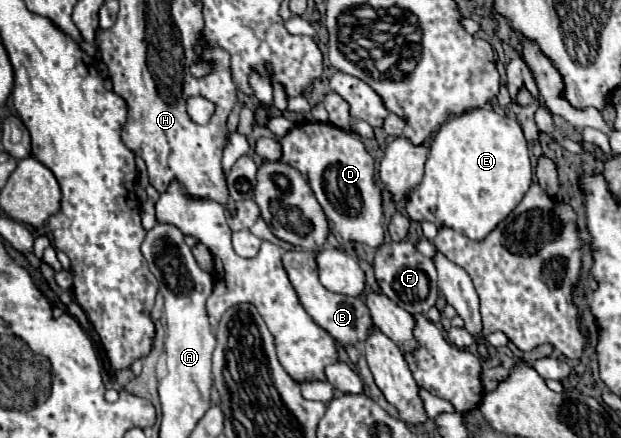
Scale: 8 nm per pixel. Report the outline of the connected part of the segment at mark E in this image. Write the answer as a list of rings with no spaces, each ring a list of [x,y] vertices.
[[[490,103],[446,121],[434,135],[424,179],[408,197],[408,217],[452,227],[480,241],[522,201],[533,180],[533,171],[522,127],[498,115]]]

